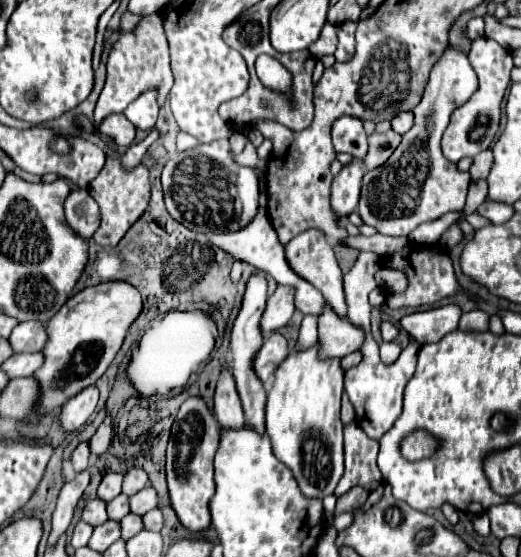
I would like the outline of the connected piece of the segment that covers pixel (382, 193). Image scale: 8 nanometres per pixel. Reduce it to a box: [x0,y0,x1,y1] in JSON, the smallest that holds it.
[358,46,478,236]

